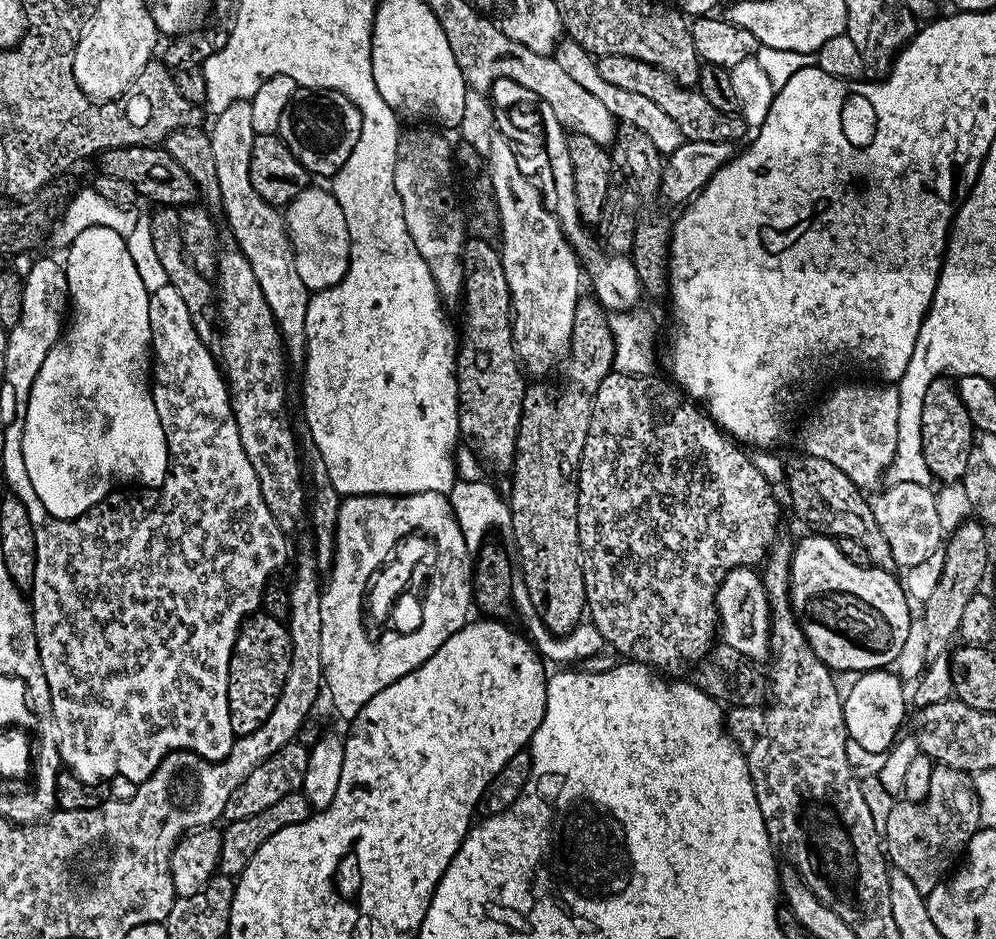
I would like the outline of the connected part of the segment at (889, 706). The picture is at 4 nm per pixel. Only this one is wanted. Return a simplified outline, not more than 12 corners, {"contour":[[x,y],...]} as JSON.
{"contour":[[892,670],[857,675],[843,697],[848,739],[887,753],[904,689]]}

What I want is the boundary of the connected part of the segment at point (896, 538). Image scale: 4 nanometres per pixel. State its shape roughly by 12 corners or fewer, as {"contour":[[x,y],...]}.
{"contour":[[887,486],[871,506],[897,569],[942,544],[933,489]]}

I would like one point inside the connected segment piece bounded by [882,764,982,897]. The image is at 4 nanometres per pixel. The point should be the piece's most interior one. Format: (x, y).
(923, 839)

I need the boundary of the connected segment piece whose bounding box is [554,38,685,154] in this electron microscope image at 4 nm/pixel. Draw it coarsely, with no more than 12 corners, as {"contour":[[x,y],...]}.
{"contour":[[567,38],[554,57],[617,122],[661,154],[684,144],[678,122],[635,90],[598,74],[597,57]]}

